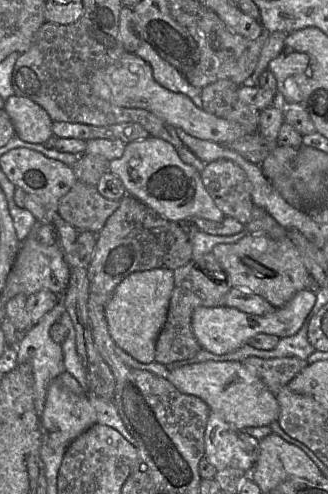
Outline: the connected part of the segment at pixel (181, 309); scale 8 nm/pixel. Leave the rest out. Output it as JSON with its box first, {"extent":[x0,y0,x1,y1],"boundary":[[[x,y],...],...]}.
{"extent":[155,253,231,365],"boundary":[[[208,253],[174,270],[174,289],[166,323],[161,330],[155,351],[155,362],[168,365],[195,357],[202,349],[192,331],[192,314],[197,307],[224,306],[231,290],[222,265],[214,254]]]}

